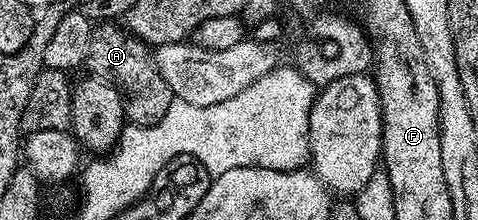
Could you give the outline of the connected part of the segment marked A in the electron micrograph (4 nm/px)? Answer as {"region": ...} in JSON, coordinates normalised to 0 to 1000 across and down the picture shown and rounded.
{"region":[[[213,100],[199,123],[184,191],[178,323],[190,350],[226,373],[255,436],[264,545],[293,573],[318,573],[343,536],[351,482],[368,450],[362,409],[343,373],[322,277],[316,205],[303,200],[247,100]]]}

